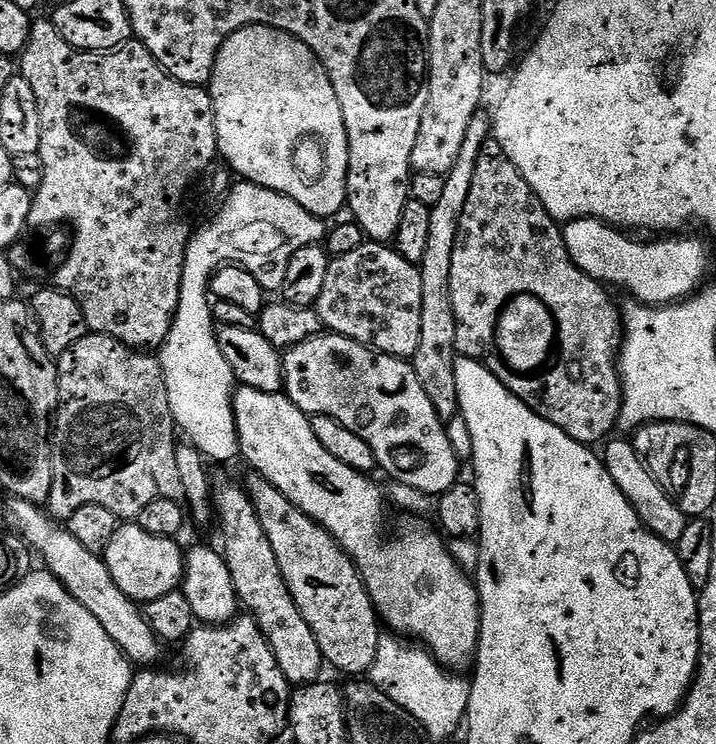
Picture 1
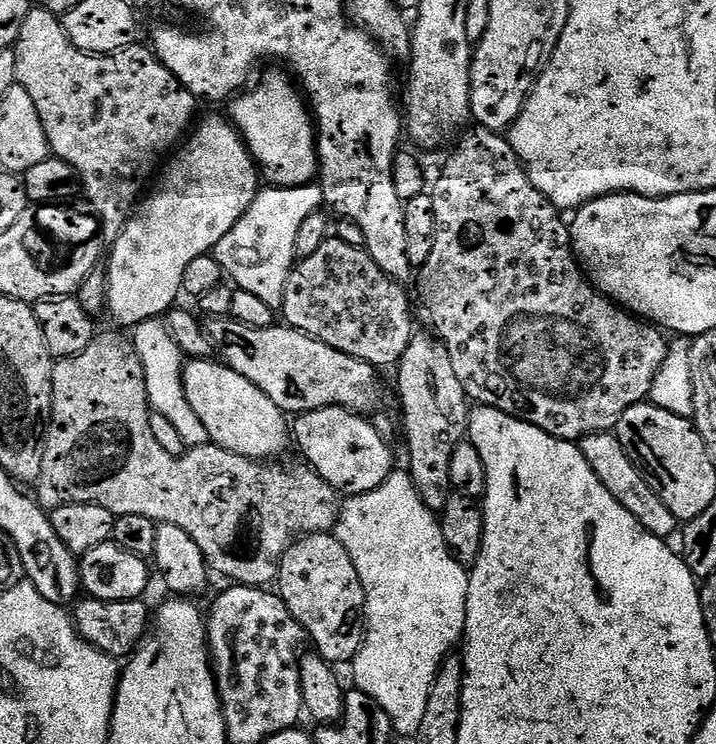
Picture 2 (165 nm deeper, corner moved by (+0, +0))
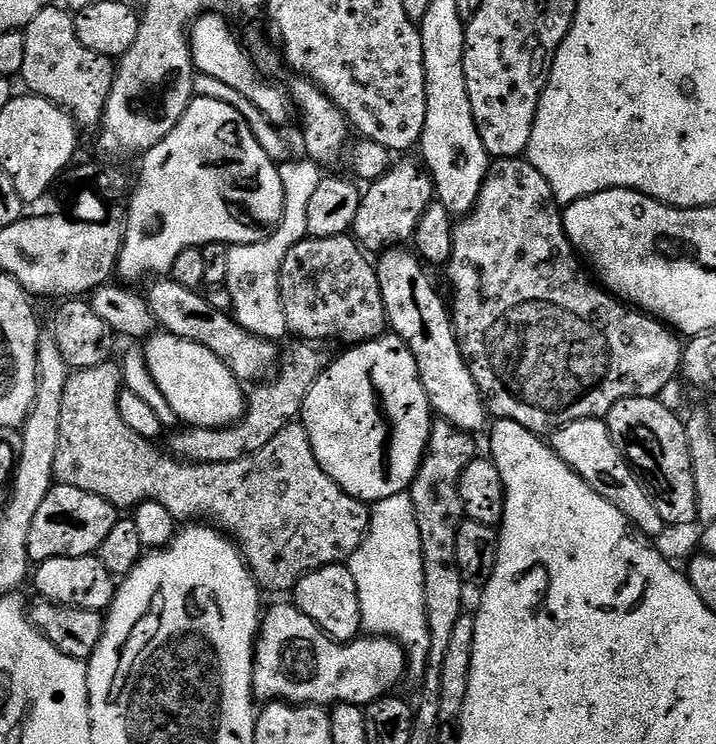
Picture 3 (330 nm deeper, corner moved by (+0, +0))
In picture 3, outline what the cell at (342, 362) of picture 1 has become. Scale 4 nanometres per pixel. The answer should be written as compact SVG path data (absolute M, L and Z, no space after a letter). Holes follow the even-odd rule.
M160 278L152 283L156 284L149 286L146 299L157 325L163 331L206 346L206 350L210 350L210 354L220 359L241 382L259 381L277 367L277 345L271 340L264 340L248 332L229 313L214 310L210 306L207 295L201 294L194 288L178 286L178 282L170 278Z

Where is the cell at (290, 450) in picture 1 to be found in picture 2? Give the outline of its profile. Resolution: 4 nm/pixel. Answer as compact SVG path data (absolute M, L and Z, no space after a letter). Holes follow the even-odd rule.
M212 358L189 359L183 374L184 396L190 402L190 410L198 414L202 426L206 426L209 441L215 447L261 462L280 458L288 444L290 448L289 417L270 402L254 382Z

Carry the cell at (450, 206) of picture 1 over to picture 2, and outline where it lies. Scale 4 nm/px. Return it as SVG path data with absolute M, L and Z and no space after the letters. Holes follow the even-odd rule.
M417 331L413 335L394 373L396 388L400 391L400 408L404 411L404 436L408 439L406 471L422 502L426 502L431 512L439 514L453 493L450 458L454 458L456 447L465 443L470 401L462 390L462 382L454 375L454 362L450 362L444 341L428 332Z

